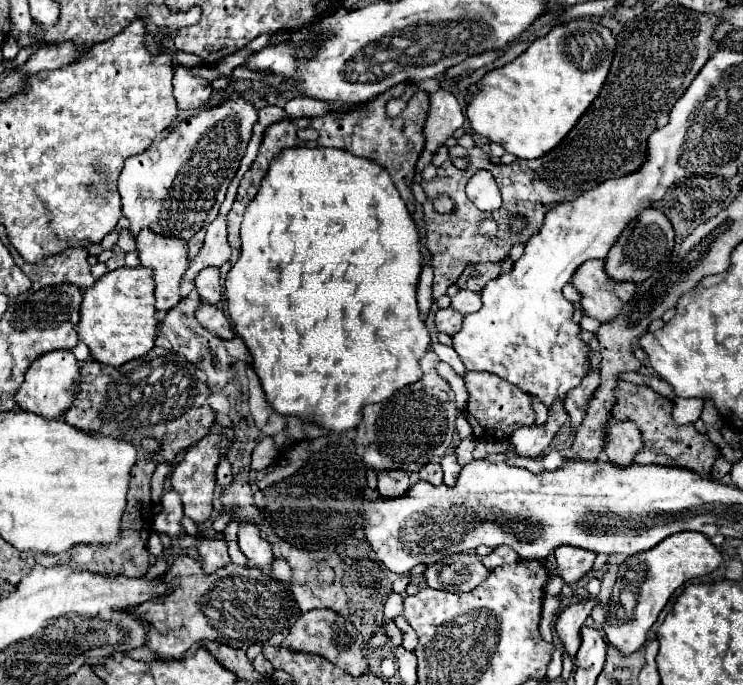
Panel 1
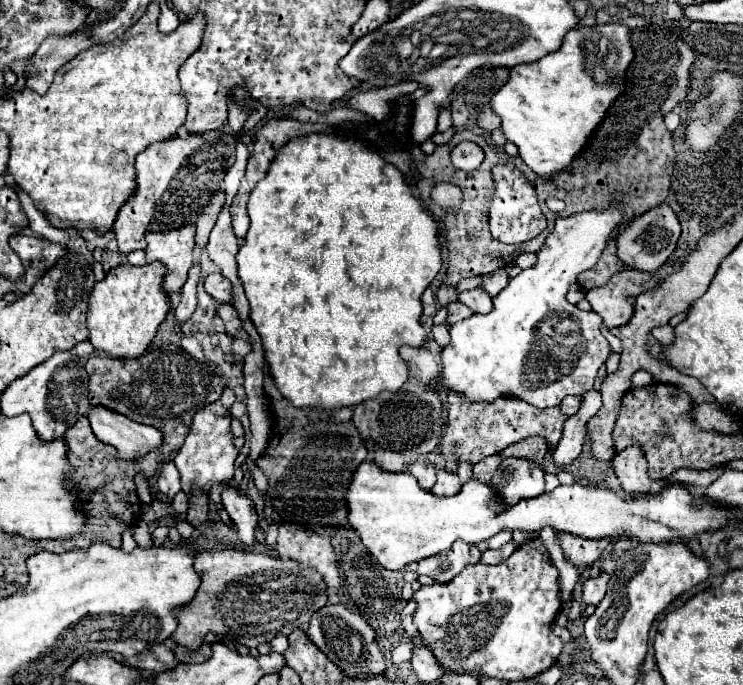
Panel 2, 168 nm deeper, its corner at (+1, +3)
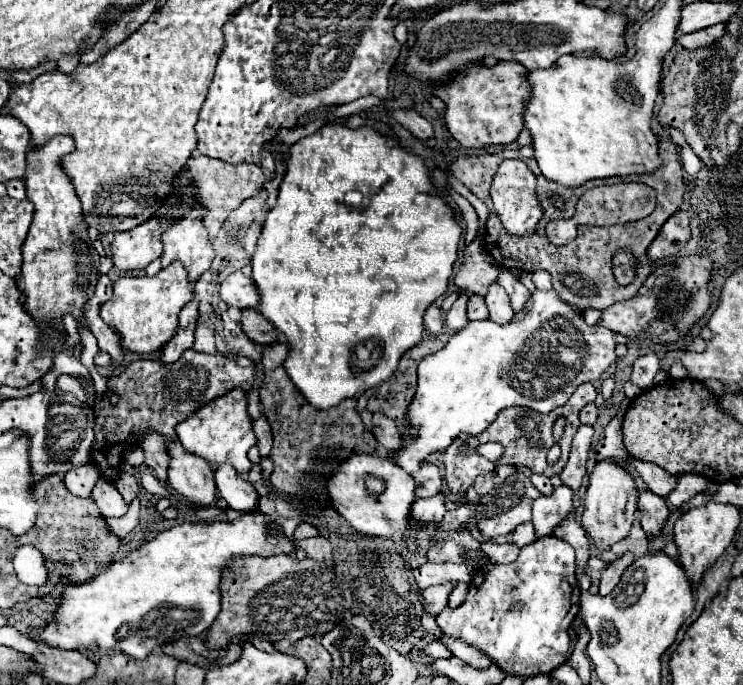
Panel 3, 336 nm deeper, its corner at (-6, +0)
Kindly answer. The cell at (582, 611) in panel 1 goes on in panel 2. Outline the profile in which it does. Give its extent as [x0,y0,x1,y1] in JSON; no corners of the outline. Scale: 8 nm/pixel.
[582,572,608,604]

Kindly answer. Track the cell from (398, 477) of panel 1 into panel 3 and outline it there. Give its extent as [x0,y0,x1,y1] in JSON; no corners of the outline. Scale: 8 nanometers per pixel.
[373,411,401,453]

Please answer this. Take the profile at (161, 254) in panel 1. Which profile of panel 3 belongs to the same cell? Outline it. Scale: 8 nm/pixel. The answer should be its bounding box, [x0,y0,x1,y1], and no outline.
[161,203,215,281]

